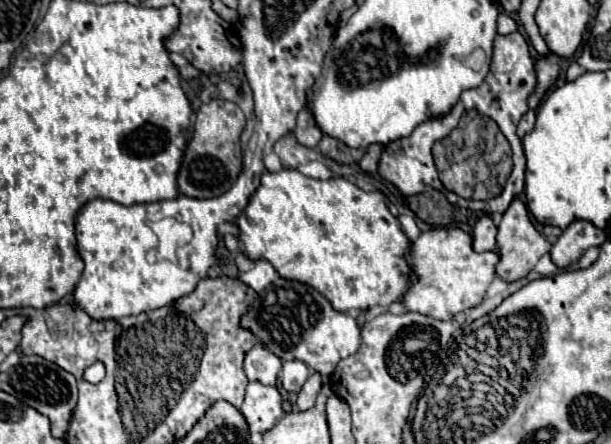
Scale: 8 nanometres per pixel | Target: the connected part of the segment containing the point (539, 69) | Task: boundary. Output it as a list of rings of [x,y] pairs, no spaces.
[[[553,51],[539,57],[533,65],[535,65],[535,75],[537,75],[537,85],[535,85],[535,91],[529,97],[529,109],[539,107],[541,99],[547,95],[547,91],[551,89],[551,85],[555,83],[557,75],[561,71],[559,59],[553,59]]]

